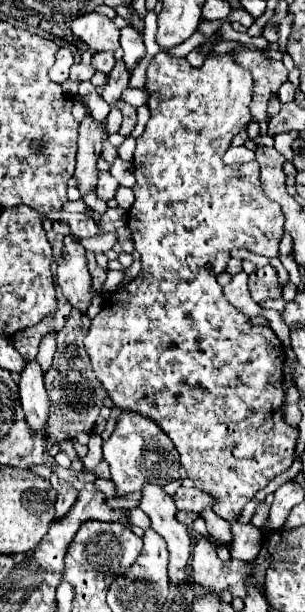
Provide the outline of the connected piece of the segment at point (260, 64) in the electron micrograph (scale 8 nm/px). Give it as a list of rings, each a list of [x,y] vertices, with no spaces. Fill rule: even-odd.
[[[242,43],[230,51],[234,61],[244,69],[250,69],[254,77],[254,93],[250,111],[254,121],[268,119],[268,103],[276,97],[276,91],[282,83],[288,81],[288,69],[282,61],[266,55],[264,49],[248,49]]]

